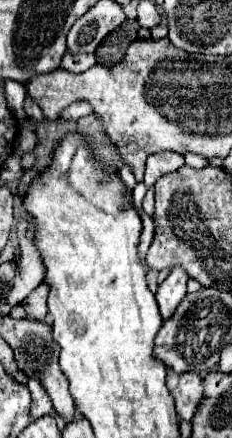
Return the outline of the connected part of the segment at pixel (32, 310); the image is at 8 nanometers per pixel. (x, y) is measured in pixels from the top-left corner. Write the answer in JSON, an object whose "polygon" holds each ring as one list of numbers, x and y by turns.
{"polygon":[[40,283,24,301,22,301,22,307,26,309,26,313,32,317,32,319,44,319,44,315,48,313,46,309,46,297,48,297,48,285,46,283]]}

